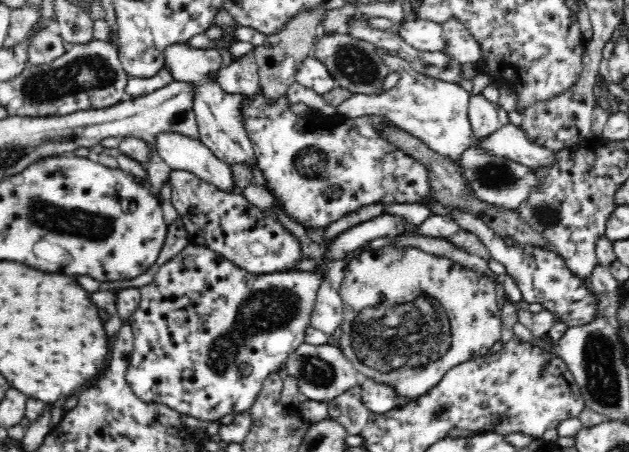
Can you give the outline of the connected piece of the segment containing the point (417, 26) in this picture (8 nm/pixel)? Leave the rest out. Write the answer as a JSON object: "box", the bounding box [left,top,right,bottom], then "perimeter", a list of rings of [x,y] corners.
{"box":[394,19,446,53],"perimeter":[[[424,19],[402,22],[394,30],[406,43],[420,51],[434,53],[446,49],[442,24]]]}

